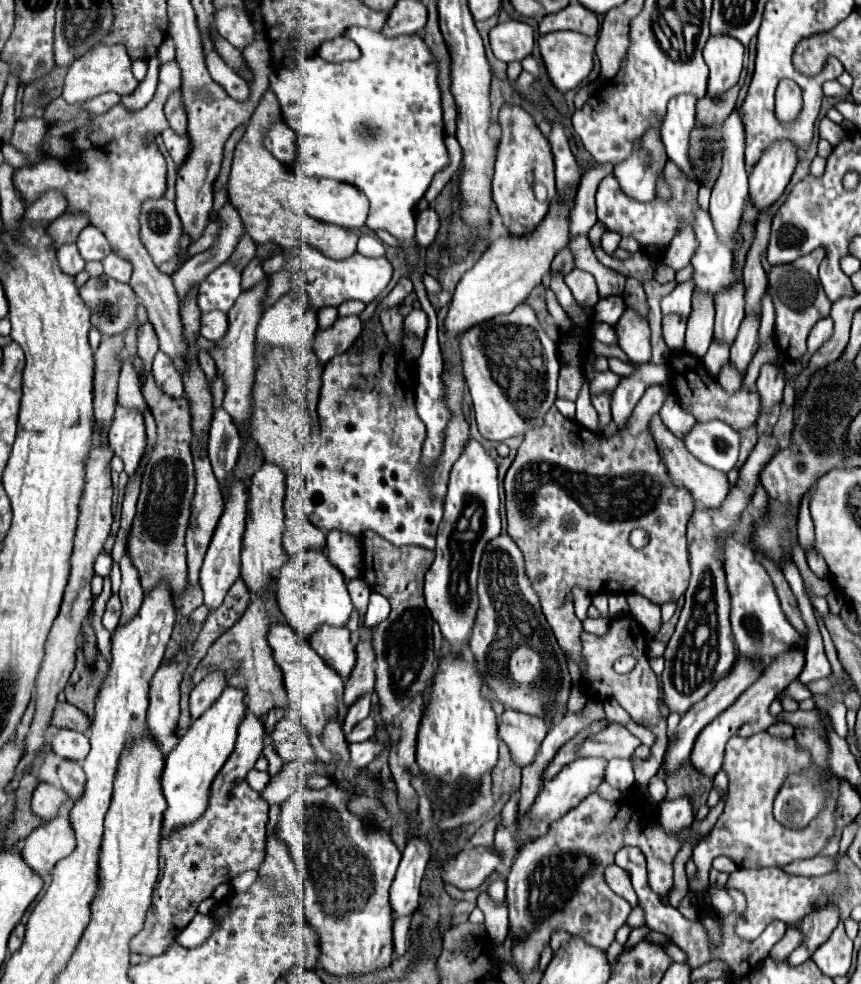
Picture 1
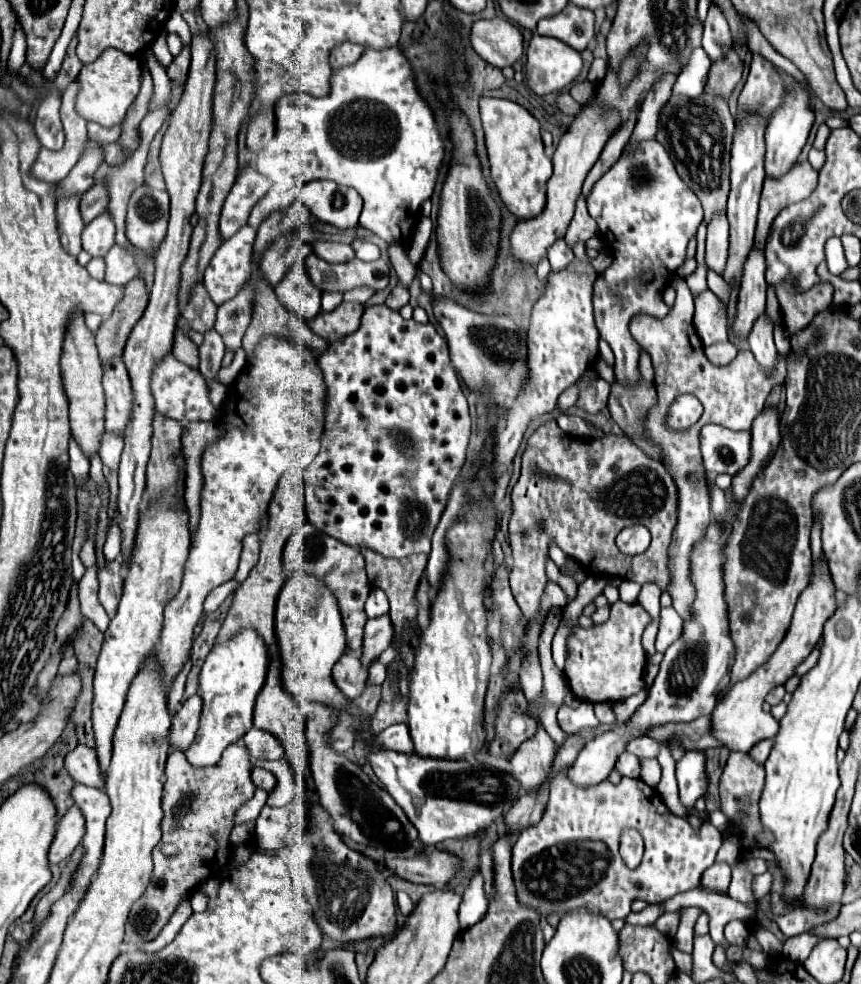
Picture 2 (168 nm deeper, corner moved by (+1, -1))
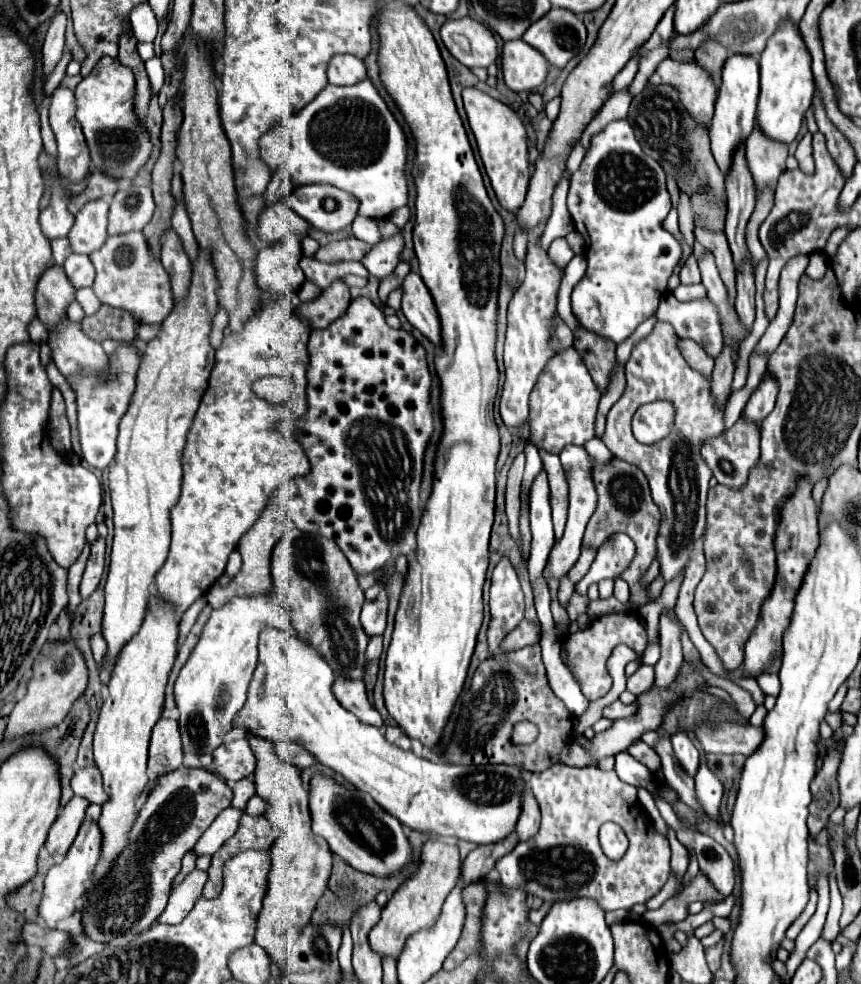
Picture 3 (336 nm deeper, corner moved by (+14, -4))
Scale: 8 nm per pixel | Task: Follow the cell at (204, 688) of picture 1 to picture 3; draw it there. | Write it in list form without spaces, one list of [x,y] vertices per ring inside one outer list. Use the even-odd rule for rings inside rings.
[[[160,718],[152,730],[148,774],[162,776],[174,772],[182,762],[182,742],[178,732],[178,722]]]

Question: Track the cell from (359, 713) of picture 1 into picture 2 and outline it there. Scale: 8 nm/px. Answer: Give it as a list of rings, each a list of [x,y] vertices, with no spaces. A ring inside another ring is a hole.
[[[375,661],[371,667],[369,667],[369,679],[367,679],[367,685],[381,685],[385,681],[385,675],[387,673],[387,667],[381,663],[381,661]]]

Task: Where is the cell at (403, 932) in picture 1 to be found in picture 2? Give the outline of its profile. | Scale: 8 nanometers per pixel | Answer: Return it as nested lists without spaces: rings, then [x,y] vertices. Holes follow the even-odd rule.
[[[401,891],[396,893],[396,901],[397,901],[397,906],[400,912],[404,916],[408,916],[415,907],[411,898],[406,893],[401,892]]]

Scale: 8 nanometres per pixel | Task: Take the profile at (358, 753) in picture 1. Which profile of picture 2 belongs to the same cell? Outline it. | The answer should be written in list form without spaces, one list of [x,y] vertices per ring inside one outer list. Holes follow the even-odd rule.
[[[407,723],[391,725],[385,731],[381,731],[379,737],[375,737],[375,743],[373,743],[373,751],[377,751],[377,749],[391,749],[391,751],[401,751],[401,753],[411,751],[413,741],[409,737]]]

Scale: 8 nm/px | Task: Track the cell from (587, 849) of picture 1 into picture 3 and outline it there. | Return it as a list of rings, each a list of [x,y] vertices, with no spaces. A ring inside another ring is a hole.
[[[562,762],[550,766],[544,772],[534,772],[530,776],[530,786],[542,810],[542,826],[534,838],[520,842],[510,854],[496,862],[496,870],[500,870],[500,880],[504,886],[522,888],[526,894],[540,896],[548,902],[572,900],[580,896],[594,898],[606,912],[618,908],[630,910],[634,904],[646,904],[652,896],[660,892],[670,876],[670,844],[650,826],[644,808],[638,804],[634,786],[624,784],[614,770],[606,772],[598,766],[572,768]],[[604,822],[616,822],[628,836],[630,844],[626,856],[622,856],[620,860],[610,860],[600,848],[598,828]]]

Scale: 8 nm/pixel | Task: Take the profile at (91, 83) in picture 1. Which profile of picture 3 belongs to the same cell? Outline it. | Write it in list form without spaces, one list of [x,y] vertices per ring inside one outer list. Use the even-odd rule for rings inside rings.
[[[104,56],[92,74],[76,86],[76,118],[82,124],[92,164],[116,180],[132,180],[152,152],[148,128],[138,122],[134,112],[134,94],[136,84],[132,70],[110,56]]]

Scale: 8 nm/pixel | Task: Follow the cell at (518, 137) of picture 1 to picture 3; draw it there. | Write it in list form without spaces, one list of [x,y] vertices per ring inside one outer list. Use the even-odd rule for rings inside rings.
[[[464,88],[462,98],[464,98],[466,114],[468,114],[468,124],[476,136],[478,152],[484,162],[486,174],[492,182],[492,188],[496,192],[496,198],[502,208],[514,212],[522,206],[522,202],[526,198],[528,182],[530,182],[526,128],[510,106],[488,96],[486,92],[480,92],[478,88]]]

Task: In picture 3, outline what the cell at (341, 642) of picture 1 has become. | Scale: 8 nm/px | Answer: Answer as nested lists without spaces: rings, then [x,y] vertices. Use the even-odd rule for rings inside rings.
[[[336,678],[332,690],[334,690],[336,700],[342,704],[342,708],[346,708],[348,712],[356,714],[360,722],[370,724],[370,726],[376,726],[376,728],[386,726],[384,720],[382,720],[382,716],[380,716],[380,714],[374,710],[374,706],[368,702],[364,682],[346,680],[346,678]]]

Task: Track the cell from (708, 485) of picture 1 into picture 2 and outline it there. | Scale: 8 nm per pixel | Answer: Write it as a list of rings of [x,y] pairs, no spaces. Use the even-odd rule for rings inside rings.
[[[641,381],[639,387],[627,389],[619,383],[611,387],[609,395],[609,411],[615,423],[625,431],[625,435],[649,457],[661,461],[661,445],[653,443],[645,433],[645,417],[649,409],[657,405],[657,393],[653,383]]]

